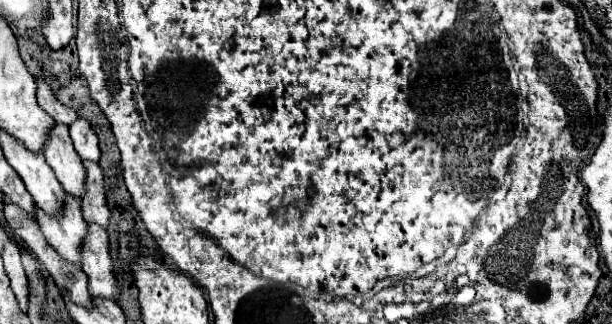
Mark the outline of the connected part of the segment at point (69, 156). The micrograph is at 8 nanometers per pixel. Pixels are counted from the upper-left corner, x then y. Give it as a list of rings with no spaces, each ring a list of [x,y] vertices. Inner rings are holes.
[[[59,122],[53,124],[49,138],[43,146],[43,154],[49,162],[49,166],[53,168],[53,172],[57,174],[59,182],[63,184],[63,188],[69,194],[81,198],[81,194],[85,192],[83,190],[85,188],[85,168],[81,164],[79,154],[73,148],[67,126],[63,126]]]

